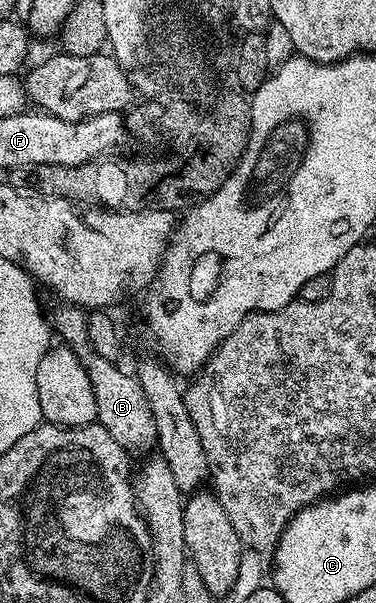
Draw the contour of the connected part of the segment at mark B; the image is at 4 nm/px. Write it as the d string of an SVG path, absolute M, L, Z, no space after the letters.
M60 305L53 315L50 323L55 334L60 335L65 344L72 348L73 353L80 359L90 377L90 383L96 397L96 422L122 445L122 449L129 453L135 451L148 451L157 446L156 426L154 417L150 413L150 405L146 401L146 393L142 393L142 385L135 374L119 371L117 364L111 359L102 357L92 348L92 341L88 337L88 316L85 308L71 305Z

